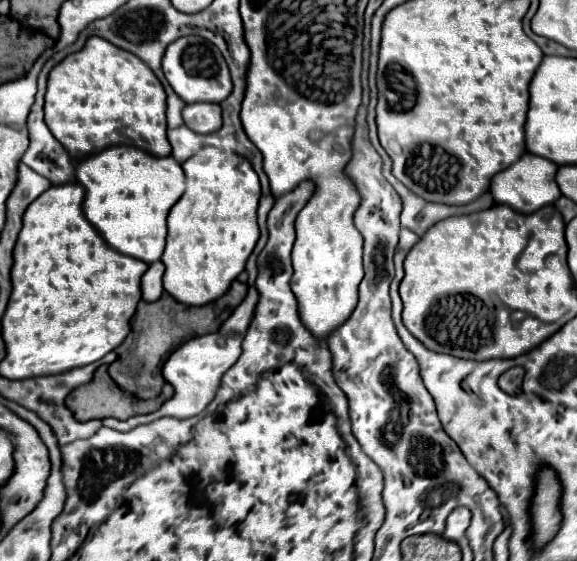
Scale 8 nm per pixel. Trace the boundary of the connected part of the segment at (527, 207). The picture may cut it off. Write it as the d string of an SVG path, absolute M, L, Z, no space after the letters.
M525 152L515 164L511 164L509 168L505 168L497 176L493 176L491 194L497 204L507 204L507 206L515 208L517 212L531 214L547 204L553 204L561 196L561 190L557 188L557 182L555 182L555 174L557 174L557 166L551 160Z

